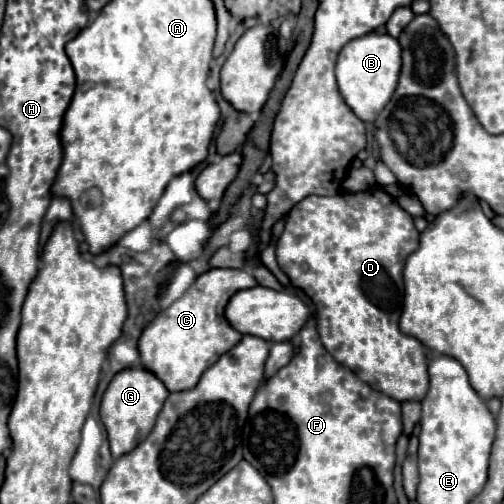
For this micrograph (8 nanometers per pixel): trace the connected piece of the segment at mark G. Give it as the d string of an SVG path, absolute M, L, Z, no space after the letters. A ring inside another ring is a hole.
M127 368L113 376L113 380L109 382L109 386L101 398L99 416L107 430L111 454L115 460L119 456L131 452L131 448L135 448L135 444L139 444L139 440L145 440L149 436L167 396L169 396L169 390L165 388L165 384L145 368Z

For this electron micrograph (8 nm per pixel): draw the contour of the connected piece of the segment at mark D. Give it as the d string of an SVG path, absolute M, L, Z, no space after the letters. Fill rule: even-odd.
M379 186L375 190L357 192L357 194L345 192L345 194L335 194L335 196L307 196L297 206L293 206L293 210L289 212L289 218L285 222L285 230L283 230L283 234L281 234L279 242L277 242L277 264L289 276L291 284L295 288L301 288L313 300L313 304L317 308L317 332L319 332L321 342L327 348L327 352L331 352L331 356L335 356L337 362L351 368L363 382L371 384L371 388L391 396L397 402L407 402L407 400L421 402L423 396L427 394L427 388L429 388L427 358L425 358L425 352L423 352L423 344L417 338L405 336L399 330L399 316L401 316L401 306L403 306L403 264L405 264L407 256L411 252L415 252L417 246L419 246L419 232L417 232L417 228L413 224L413 218L397 204L395 198L391 198Z

